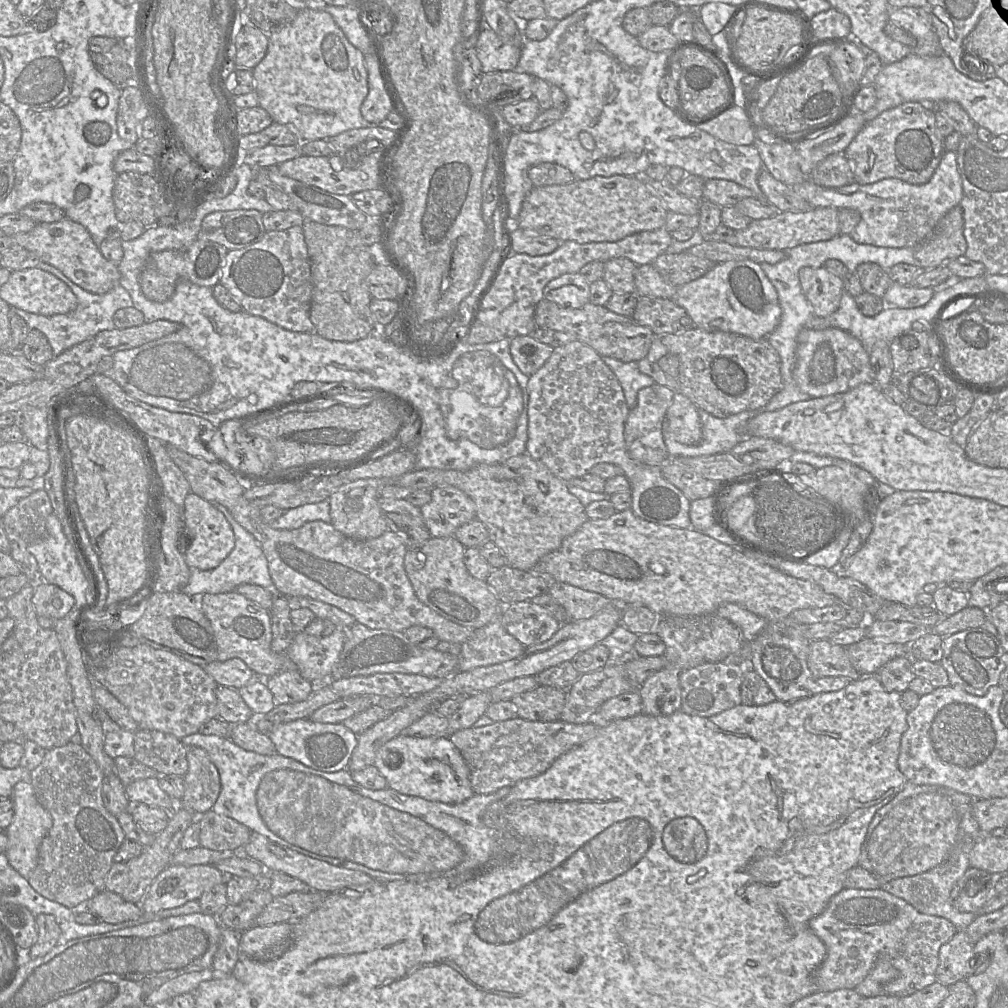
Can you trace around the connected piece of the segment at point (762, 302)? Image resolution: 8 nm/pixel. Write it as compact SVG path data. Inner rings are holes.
M752 260L717 263L702 277L679 287L672 300L687 311L697 328L734 333L754 340L768 339L782 315L775 287L760 263Z

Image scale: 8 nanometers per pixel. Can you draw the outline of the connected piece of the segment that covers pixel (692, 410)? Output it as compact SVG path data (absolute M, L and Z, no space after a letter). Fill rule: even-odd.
M679 390L674 391L673 402L663 422L665 438L685 445L698 444L703 437L703 426L698 407Z

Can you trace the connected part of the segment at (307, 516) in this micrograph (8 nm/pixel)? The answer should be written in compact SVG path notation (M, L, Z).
M329 499L290 509L270 525L277 530L295 530L312 521L331 523Z

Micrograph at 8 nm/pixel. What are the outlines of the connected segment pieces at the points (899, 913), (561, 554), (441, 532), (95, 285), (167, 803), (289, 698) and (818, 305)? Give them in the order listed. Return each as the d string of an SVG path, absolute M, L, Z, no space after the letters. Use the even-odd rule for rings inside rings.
M843 888L834 895L826 908L809 922L811 931L826 946L826 957L813 975L814 991L854 989L861 983L880 957L888 958L898 970L899 976L887 983L885 993L899 998L919 991L936 982L940 947L956 933L956 927L947 919L927 915L916 910L905 900L881 889Z
M632 508L617 511L608 519L589 518L574 534L565 538L557 550L542 557L535 566L533 572L544 575L550 581L568 583L587 591L602 594L609 598L613 603L620 606L644 605L657 613L659 617L713 614L721 605L725 603L735 603L748 609L756 615L765 618L768 622L771 622L787 618L795 610L804 608L821 608L841 603L838 597L824 592L823 589L816 583L784 574L767 564L749 557L743 553L742 546L738 547L724 544L704 533L694 530L693 528L677 528L649 522L635 515Z
M454 486L430 490L431 501L420 507L422 519L432 537L454 536L463 524L476 518L474 501Z
M64 218L58 222L37 224L34 229L12 238L13 245L34 253L42 262L57 268L88 292L103 294L119 284L118 265L103 257L88 230L77 222Z
M158 778L135 781L125 787L125 792L130 803L160 807L170 815L177 807L177 803L159 786Z
M298 670L279 672L263 679L272 692L276 704L303 701L314 689L314 684L304 679Z
M824 266L814 269L803 267L799 271L802 292L811 303L818 317L826 317L834 313L841 301L844 281L832 274Z

